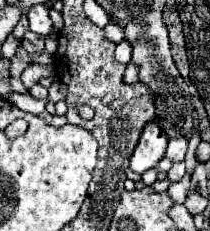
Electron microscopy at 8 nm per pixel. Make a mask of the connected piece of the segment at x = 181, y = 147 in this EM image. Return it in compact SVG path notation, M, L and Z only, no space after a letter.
M175 137L175 139L169 139L169 147L167 147L167 157L173 161L173 163L179 163L185 159L185 153L187 153L187 139L185 137Z

